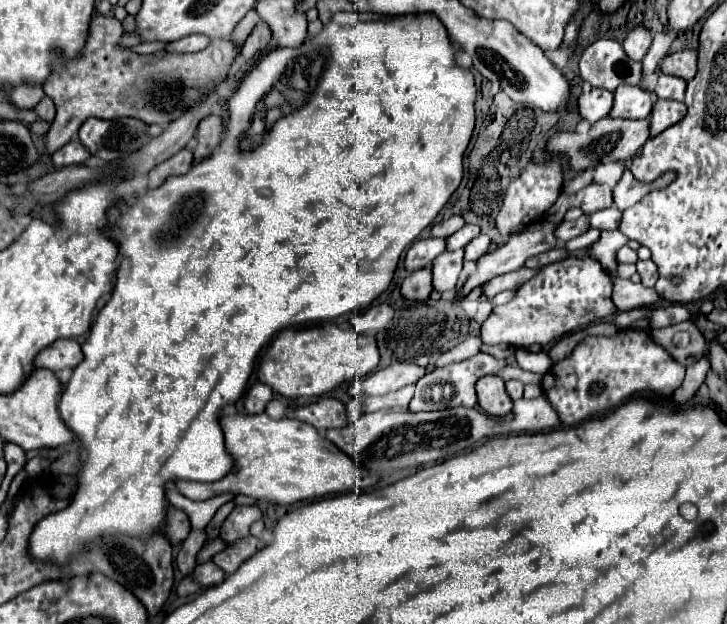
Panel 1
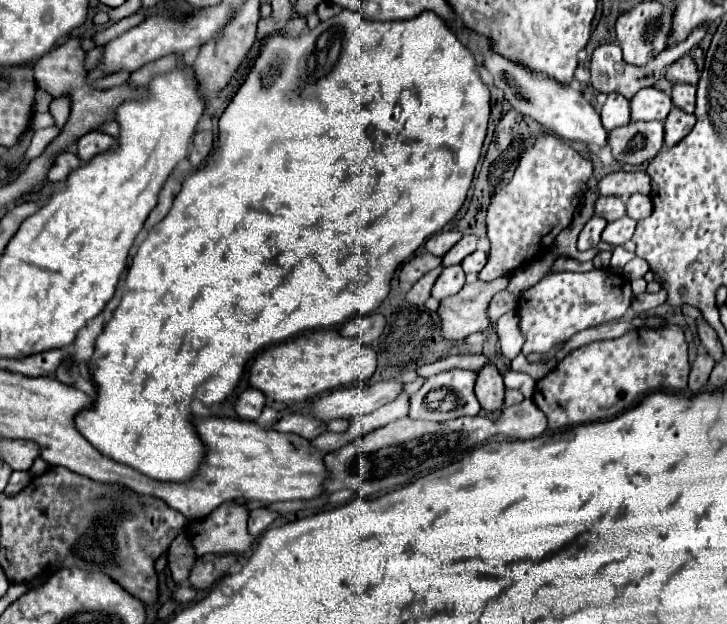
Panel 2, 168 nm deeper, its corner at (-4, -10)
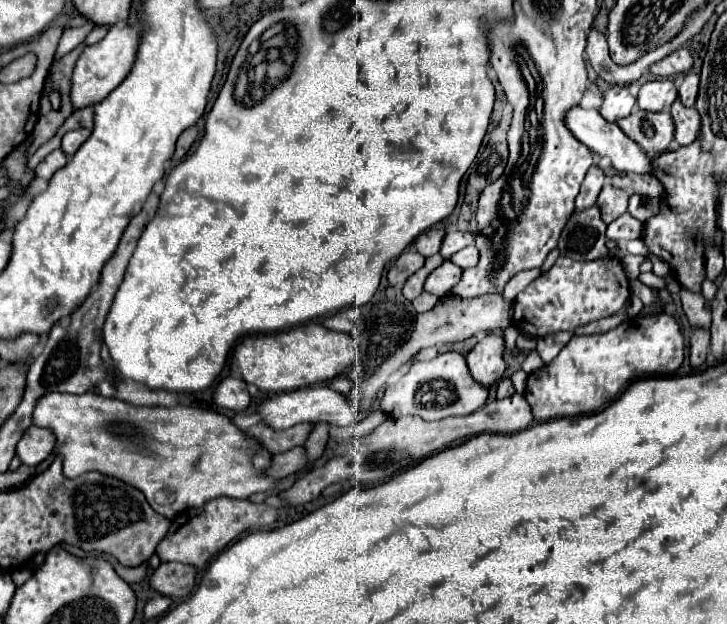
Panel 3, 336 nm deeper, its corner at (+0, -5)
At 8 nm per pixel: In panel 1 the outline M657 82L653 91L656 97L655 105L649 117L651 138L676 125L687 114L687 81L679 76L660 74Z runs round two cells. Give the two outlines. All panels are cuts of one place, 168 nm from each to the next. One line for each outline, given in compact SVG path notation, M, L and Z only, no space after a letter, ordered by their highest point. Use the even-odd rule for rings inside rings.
M660 74L657 80L655 90L656 98L685 101L685 90L687 90L687 81L679 76Z
M655 99L655 105L650 113L650 137L655 138L664 130L676 125L687 114L685 101L677 102L670 99Z

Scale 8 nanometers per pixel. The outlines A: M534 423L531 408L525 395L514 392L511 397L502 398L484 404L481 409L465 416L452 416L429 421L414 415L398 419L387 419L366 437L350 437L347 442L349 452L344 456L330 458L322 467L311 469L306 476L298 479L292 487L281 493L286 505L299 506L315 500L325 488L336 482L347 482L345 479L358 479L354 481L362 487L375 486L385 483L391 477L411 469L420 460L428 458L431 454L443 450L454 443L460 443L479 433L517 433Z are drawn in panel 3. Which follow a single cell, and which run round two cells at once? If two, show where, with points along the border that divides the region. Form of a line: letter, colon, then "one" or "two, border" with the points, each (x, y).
A: one

